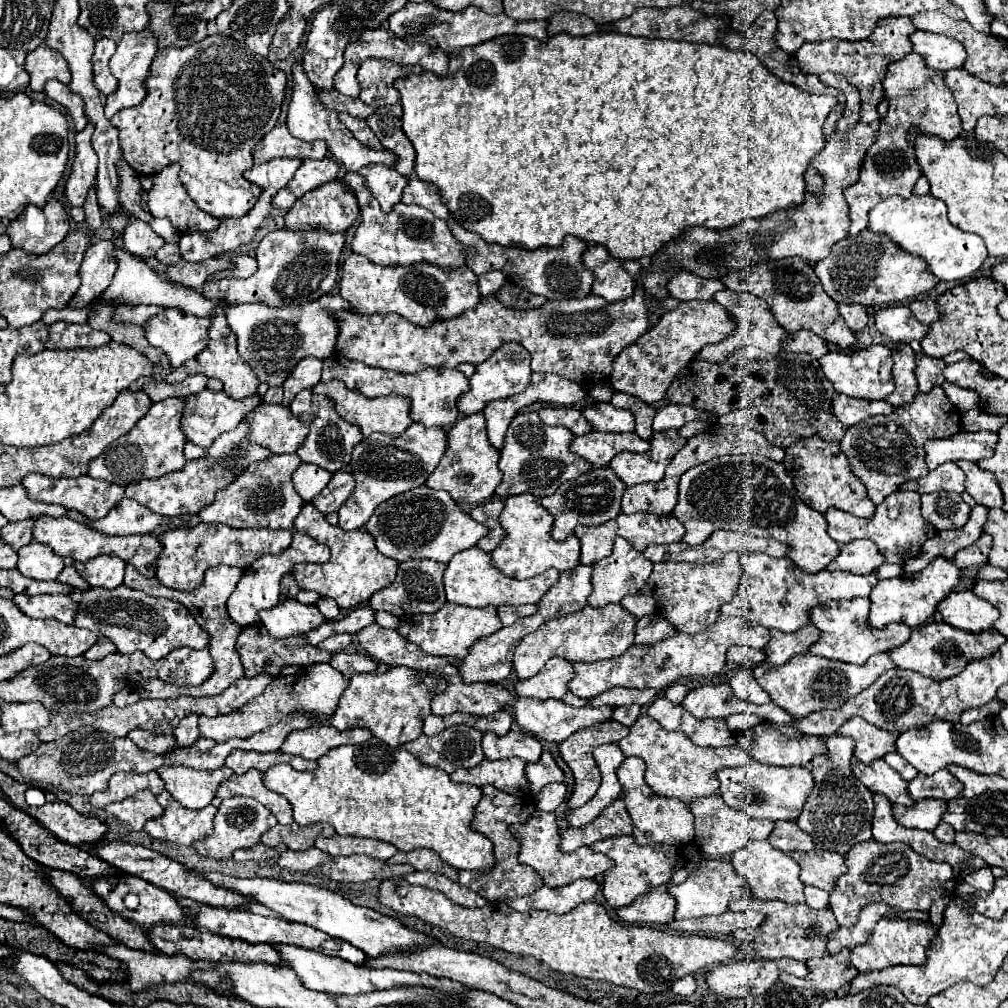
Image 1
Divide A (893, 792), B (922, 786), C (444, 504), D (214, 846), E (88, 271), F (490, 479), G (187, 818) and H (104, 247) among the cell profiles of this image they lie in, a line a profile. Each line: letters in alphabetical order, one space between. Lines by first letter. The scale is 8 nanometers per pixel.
A
B
C
D
E H
F
G

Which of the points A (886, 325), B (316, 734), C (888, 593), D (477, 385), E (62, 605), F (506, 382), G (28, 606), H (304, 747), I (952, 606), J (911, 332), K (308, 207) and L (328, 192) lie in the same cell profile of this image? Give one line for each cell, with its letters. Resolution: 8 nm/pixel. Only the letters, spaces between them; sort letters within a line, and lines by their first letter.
A J
B H
C
D F
E G
I
K L

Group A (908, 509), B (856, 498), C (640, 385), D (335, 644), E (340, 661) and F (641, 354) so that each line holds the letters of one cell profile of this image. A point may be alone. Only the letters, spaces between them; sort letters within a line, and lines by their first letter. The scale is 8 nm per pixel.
A
B
C F
D
E

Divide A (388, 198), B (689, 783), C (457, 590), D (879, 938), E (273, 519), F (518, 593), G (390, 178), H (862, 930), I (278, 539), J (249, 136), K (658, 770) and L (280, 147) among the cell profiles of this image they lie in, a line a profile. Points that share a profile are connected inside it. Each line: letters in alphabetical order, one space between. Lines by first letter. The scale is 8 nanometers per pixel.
A G
B K
C F
D
E
H
I
J
L

